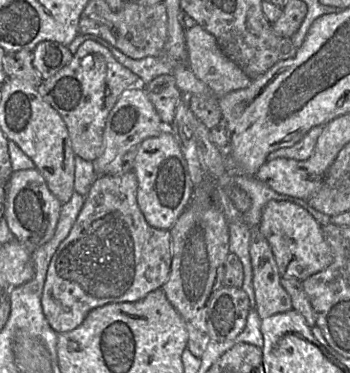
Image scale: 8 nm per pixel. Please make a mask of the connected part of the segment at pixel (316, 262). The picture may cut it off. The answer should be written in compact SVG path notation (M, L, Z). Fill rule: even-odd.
M285 200L267 202L262 211L259 230L270 244L282 277L303 281L326 269L333 261L321 225L306 209L295 203Z

